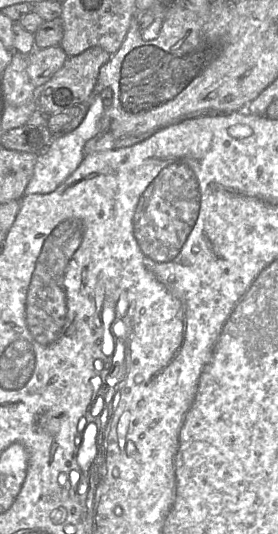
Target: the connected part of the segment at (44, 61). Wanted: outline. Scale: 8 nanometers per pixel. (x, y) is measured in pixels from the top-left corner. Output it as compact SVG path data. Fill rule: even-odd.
M60 45L34 49L29 54L27 73L35 87L45 84L65 63L68 58Z

